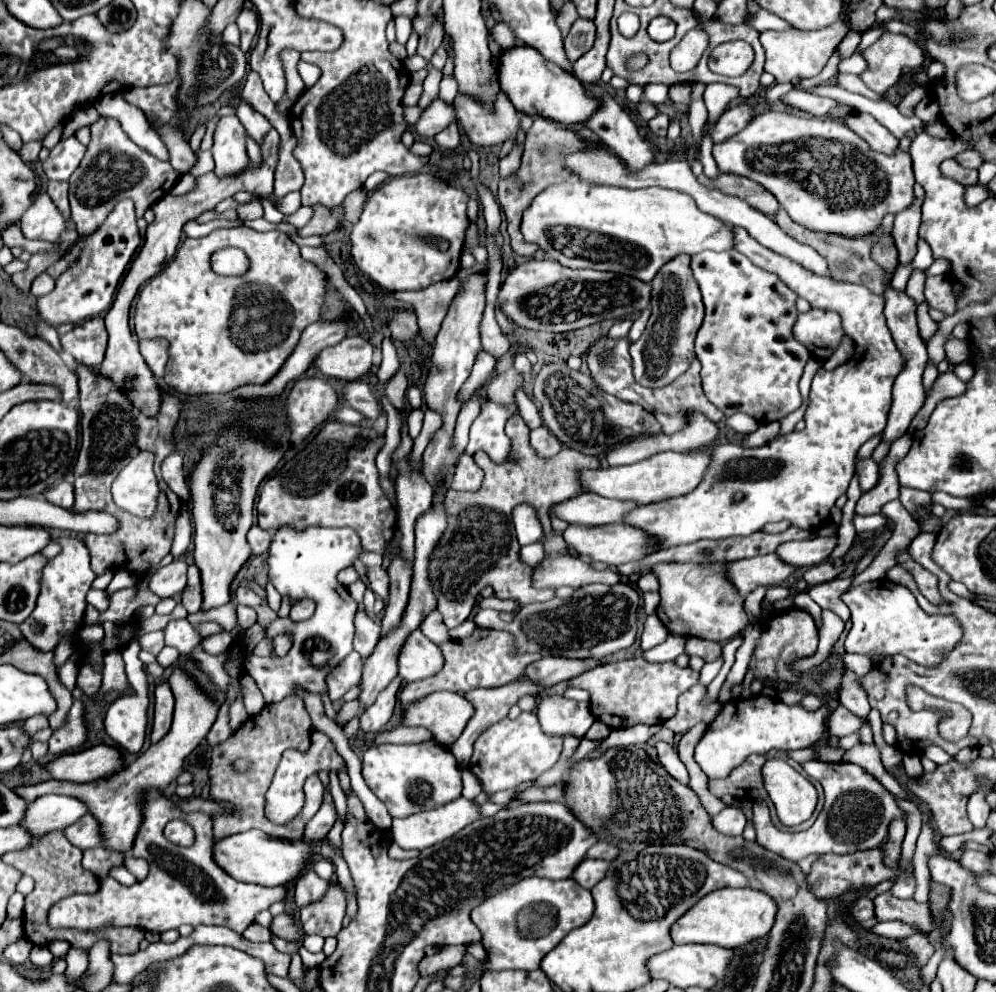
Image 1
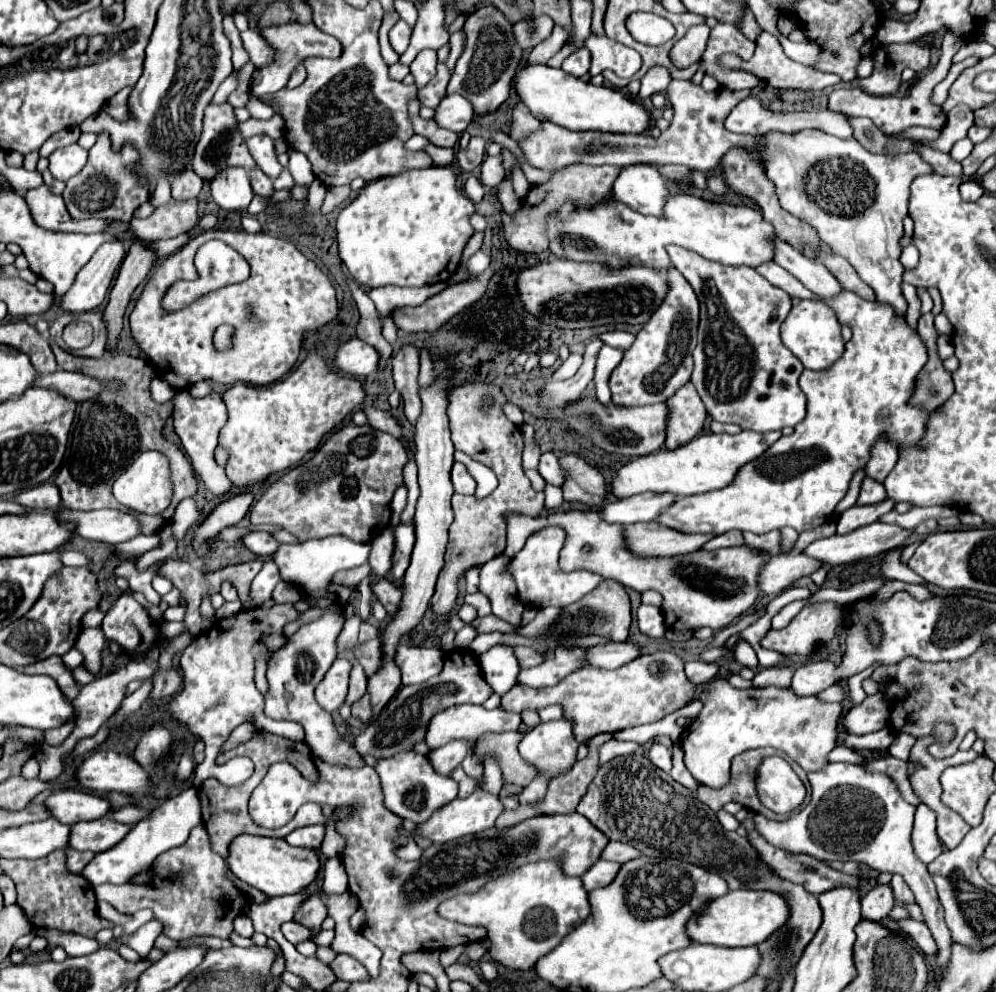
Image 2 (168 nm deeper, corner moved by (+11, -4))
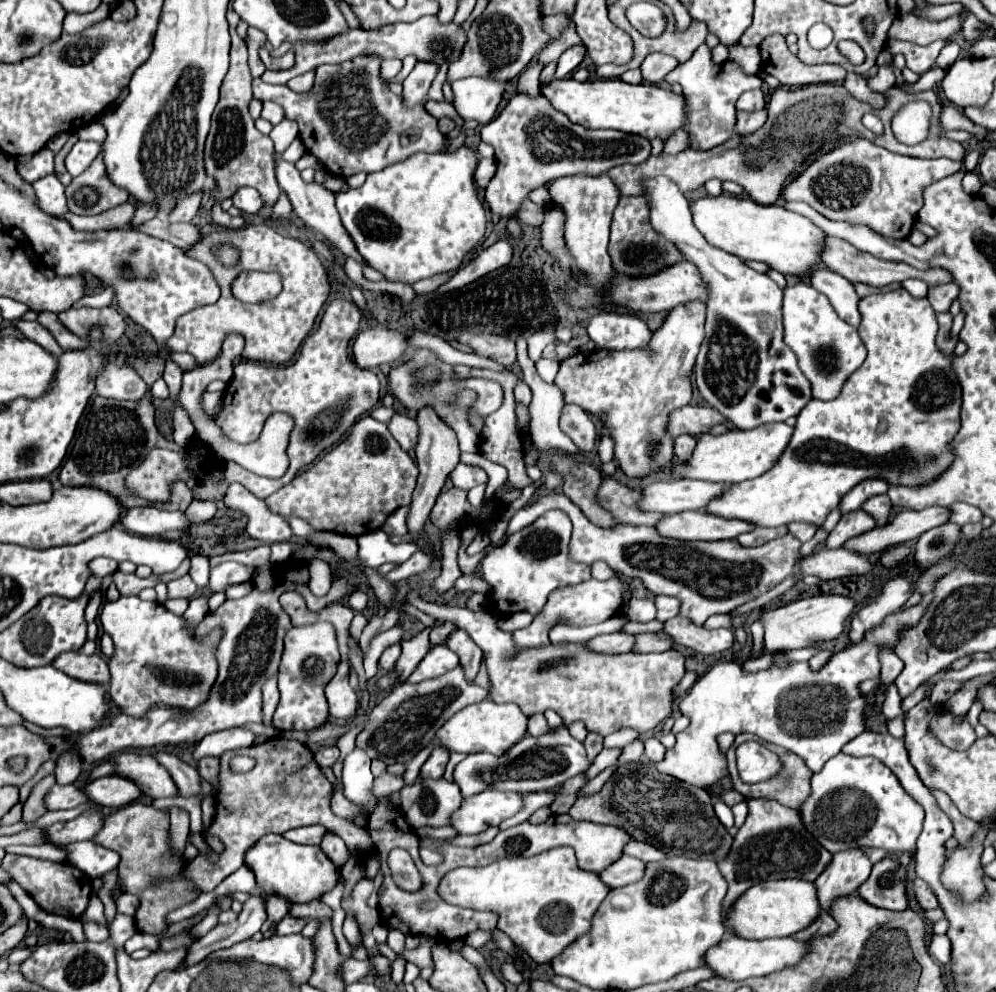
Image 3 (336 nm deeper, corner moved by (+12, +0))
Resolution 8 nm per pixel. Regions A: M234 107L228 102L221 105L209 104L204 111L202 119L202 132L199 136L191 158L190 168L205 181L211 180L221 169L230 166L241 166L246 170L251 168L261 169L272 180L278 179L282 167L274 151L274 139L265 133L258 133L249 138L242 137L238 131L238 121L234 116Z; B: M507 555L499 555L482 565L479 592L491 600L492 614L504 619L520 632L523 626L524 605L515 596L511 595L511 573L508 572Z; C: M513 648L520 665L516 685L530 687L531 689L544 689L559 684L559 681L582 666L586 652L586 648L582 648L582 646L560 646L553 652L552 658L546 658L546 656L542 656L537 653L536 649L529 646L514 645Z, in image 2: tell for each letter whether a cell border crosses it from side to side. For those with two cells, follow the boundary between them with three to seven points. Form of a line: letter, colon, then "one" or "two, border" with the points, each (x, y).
A: two, border (245, 138), (244, 141), (248, 152), (256, 165)
B: one
C: two, border (545, 657), (538, 664), (520, 669)

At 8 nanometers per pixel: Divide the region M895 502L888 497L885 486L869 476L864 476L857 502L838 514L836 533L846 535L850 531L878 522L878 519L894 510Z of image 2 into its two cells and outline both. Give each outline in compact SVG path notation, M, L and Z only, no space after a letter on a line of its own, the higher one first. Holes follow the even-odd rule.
M864 476L856 504L864 506L879 504L887 498L885 486L877 480L872 480L869 476Z
M889 497L880 501L879 504L864 506L855 504L850 509L838 514L839 516L836 519L836 533L838 535L846 535L861 526L878 522L880 517L894 510L894 506L895 502Z

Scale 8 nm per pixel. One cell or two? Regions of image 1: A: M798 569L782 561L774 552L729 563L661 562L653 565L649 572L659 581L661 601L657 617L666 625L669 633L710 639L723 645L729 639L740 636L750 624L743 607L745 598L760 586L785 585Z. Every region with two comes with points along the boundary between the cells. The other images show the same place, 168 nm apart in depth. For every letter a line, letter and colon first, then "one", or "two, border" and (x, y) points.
A: two, border (728, 563), (726, 565), (726, 575), (735, 588), (745, 597)

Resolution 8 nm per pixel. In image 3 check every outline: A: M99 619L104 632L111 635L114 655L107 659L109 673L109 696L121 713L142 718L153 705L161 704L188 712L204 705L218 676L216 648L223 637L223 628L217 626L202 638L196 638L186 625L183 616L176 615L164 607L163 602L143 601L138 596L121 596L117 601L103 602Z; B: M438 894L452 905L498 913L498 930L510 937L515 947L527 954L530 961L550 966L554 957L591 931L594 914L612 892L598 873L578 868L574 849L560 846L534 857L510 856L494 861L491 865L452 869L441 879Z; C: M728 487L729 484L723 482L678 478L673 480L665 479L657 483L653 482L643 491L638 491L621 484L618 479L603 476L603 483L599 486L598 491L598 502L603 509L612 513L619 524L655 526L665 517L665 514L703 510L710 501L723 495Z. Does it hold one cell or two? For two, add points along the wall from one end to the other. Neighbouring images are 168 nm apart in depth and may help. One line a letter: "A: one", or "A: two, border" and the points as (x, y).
A: one
B: one
C: two, border (643, 491), (638, 504), (644, 510), (657, 511), (664, 514)

